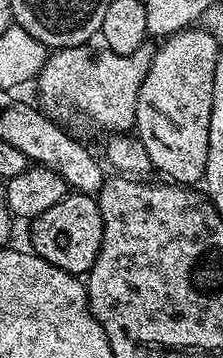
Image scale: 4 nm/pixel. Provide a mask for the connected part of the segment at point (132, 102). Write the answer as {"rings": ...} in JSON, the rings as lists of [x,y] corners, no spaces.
{"rings":[[[143,44],[131,54],[115,54],[105,49],[97,57],[91,49],[85,45],[62,47],[48,56],[35,80],[38,104],[44,114],[63,125],[81,117],[107,133],[128,132],[135,126],[137,95],[152,64],[154,46]]]}

